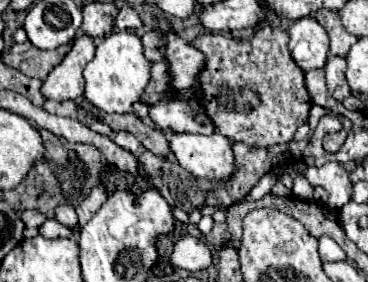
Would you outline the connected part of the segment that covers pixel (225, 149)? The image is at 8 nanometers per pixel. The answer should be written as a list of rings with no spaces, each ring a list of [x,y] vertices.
[[[170,132],[168,144],[180,166],[198,178],[218,180],[234,172],[232,142],[218,132],[212,136]]]

